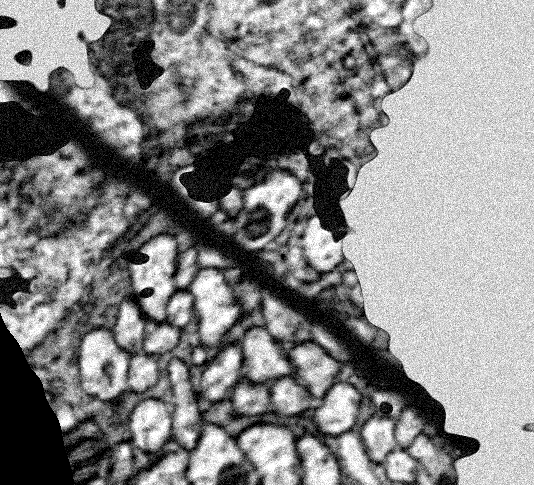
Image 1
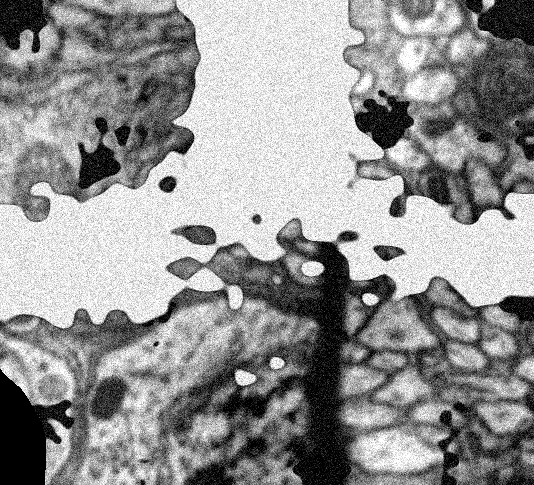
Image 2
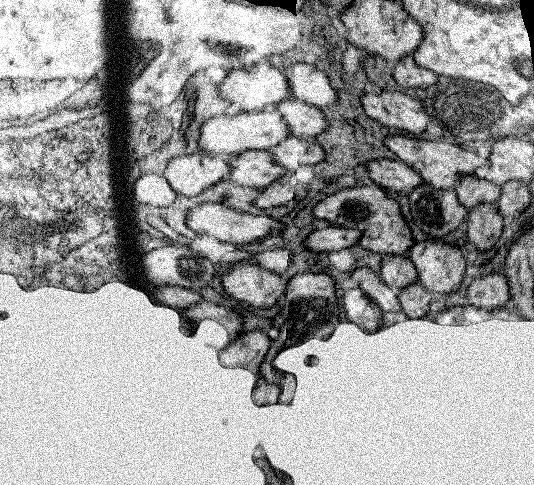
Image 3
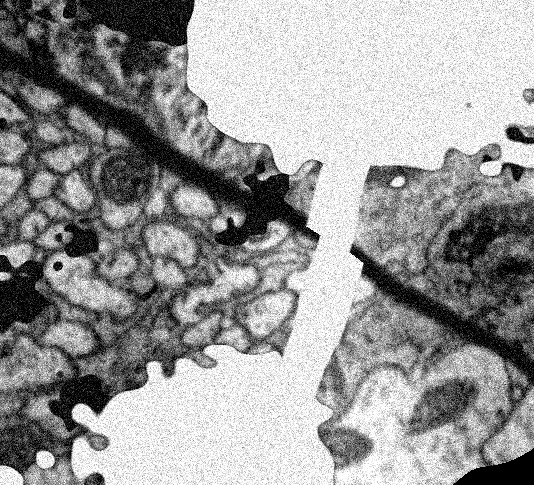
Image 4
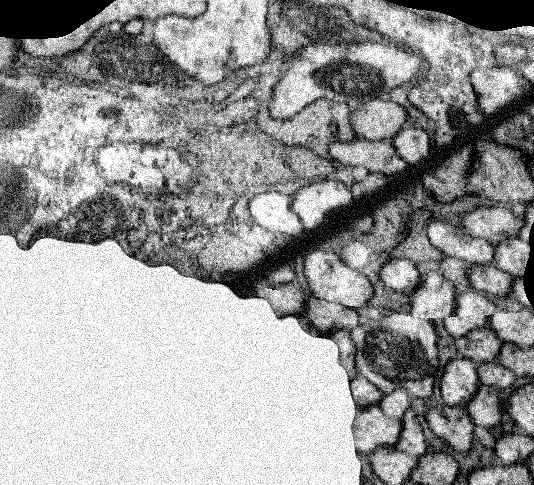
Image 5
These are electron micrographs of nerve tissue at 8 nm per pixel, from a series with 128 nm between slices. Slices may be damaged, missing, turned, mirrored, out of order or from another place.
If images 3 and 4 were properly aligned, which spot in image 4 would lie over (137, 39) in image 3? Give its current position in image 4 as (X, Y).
(436, 429)

